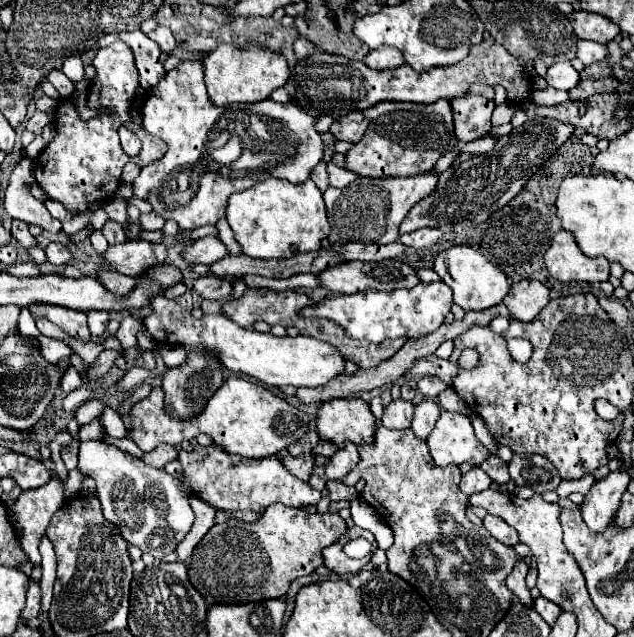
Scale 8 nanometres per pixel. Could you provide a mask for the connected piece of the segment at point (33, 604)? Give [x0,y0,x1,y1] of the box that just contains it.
[21,579,41,619]

